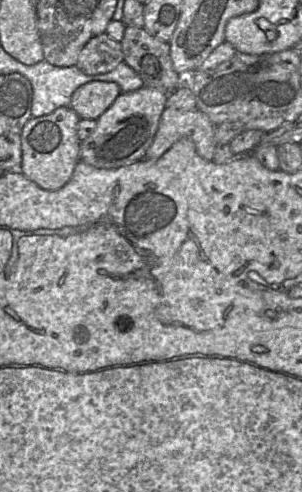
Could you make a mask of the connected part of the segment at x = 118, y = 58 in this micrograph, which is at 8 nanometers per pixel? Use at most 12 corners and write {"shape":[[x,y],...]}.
{"shape":[[101,33],[85,44],[75,65],[86,75],[114,70],[120,42]]}

